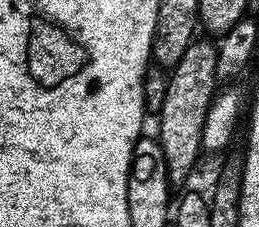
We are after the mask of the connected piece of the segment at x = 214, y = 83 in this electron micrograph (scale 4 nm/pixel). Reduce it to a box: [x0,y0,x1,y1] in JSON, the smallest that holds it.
[156,39,220,186]

